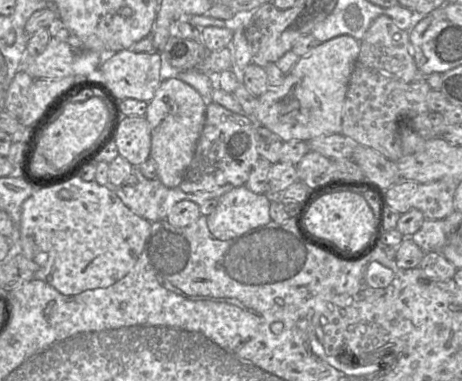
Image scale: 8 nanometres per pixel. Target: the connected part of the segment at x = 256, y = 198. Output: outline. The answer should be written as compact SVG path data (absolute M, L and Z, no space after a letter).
M245 185L234 187L206 217L208 229L219 240L242 236L271 221L270 204L265 194L254 193Z

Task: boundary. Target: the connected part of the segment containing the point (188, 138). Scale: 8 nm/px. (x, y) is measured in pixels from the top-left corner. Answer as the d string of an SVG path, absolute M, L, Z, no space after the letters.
M173 78L163 79L159 84L153 99L148 102L144 117L148 121L150 127L150 158L152 158L156 164L157 179L169 188L178 188L185 171L193 159L196 145L205 123L207 104L208 103L196 89L181 80Z

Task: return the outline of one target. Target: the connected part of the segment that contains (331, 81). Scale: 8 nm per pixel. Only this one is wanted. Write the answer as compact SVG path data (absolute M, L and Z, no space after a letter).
M341 35L321 42L308 54L300 57L286 74L281 86L268 89L258 98L254 120L268 128L284 142L309 141L315 137L340 134L342 112L348 83L360 51L360 41Z

